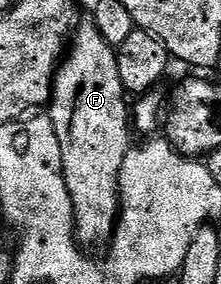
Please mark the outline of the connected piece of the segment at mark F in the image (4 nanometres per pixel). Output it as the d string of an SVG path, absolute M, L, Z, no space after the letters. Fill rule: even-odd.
M92 22L81 24L73 29L68 51L54 74L48 115L60 142L62 173L74 207L74 235L78 237L78 243L82 246L102 243L105 245L113 237L120 215L118 175L120 166L124 166L124 158L132 147L132 112L128 107L128 100L126 104L126 87L120 82L120 66L115 45L109 44Z

